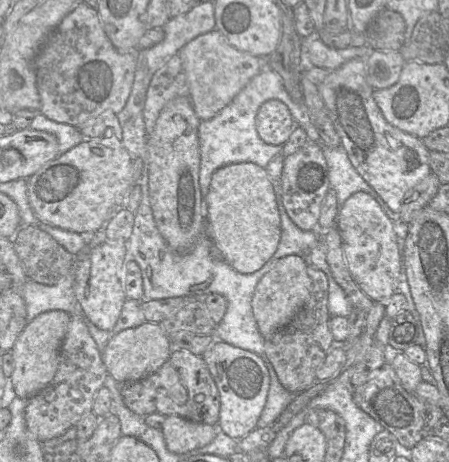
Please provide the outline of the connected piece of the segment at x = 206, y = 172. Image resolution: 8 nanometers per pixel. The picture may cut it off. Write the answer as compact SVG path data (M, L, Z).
M262 68L246 86L216 116L201 120L198 127L200 169L199 185L203 198L206 197L213 173L228 164L252 162L263 168L272 158L281 153L283 145L265 143L258 135L255 118L258 109L267 100L278 99L289 109L297 126L305 130L309 141L321 143L317 128L309 117L304 103L295 102L284 87L281 76L270 68Z

